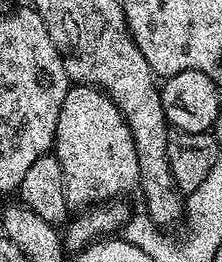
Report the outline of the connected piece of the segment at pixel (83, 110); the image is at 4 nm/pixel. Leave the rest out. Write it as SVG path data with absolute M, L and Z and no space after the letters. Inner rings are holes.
M74 84L67 91L67 99L63 99L63 107L59 107L59 123L55 123L52 152L59 159L59 167L63 167L63 191L70 210L84 211L95 205L104 205L106 201L124 198L124 193L138 188L141 179L139 159L135 155L131 131L115 102L93 85Z

